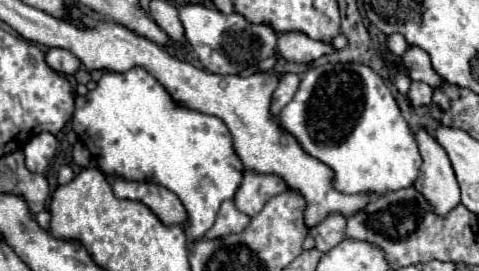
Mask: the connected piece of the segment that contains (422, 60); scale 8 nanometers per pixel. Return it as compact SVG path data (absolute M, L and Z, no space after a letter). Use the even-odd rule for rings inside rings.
M410 46L408 52L402 56L400 64L408 68L412 80L426 82L432 88L438 88L438 86L444 84L444 80L434 72L434 68L430 64L430 56L422 48L418 48L418 46Z

